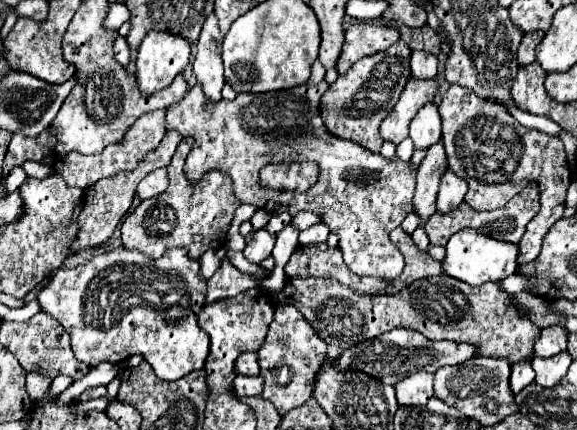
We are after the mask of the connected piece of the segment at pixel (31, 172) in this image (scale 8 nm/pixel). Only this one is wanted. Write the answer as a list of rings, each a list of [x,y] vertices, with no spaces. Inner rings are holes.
[[[32,160],[24,162],[24,164],[22,164],[22,168],[24,168],[24,172],[26,172],[28,176],[34,176],[34,178],[44,178],[46,174],[54,172],[50,166],[42,166],[42,164],[38,164],[38,162],[32,162]]]

